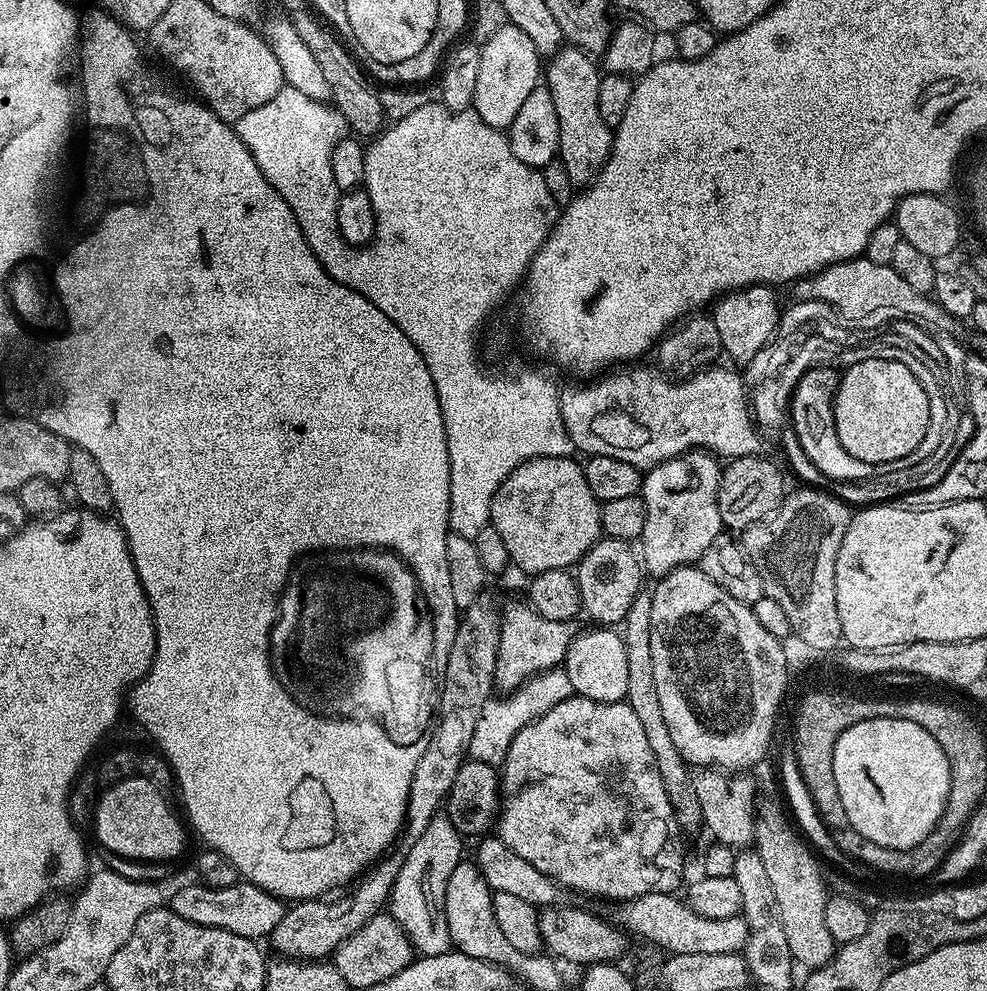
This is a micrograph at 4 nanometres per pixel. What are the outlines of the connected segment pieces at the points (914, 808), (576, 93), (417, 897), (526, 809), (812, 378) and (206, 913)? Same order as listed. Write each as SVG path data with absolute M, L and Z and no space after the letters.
M874 718L848 727L834 746L834 782L838 782L838 798L846 809L847 827L858 830L862 838L878 842L890 850L906 850L918 846L945 815L946 798L952 785L952 771L946 754L916 720Z
M564 46L546 64L546 87L558 110L558 159L565 164L566 171L576 186L591 184L612 153L613 129L602 122L602 114L598 114L598 86L602 72L597 61L595 64L592 60L595 59L589 53L582 52L575 46Z
M437 814L426 826L426 834L414 842L404 857L402 870L392 884L390 914L403 926L420 956L449 951L452 939L446 926L446 882L450 882L450 874L454 874L454 866L462 862L463 843L460 831L448 821L447 815Z
M575 694L558 702L558 706L546 710L542 718L518 730L514 742L510 742L510 750L502 765L500 786L502 811L498 817L498 839L506 846L510 846L514 854L526 858L526 862L530 862L537 870L542 870L542 874L555 880L561 889L573 888L576 892L585 892L588 896L600 895L604 900L616 900L615 902L633 900L651 892L675 893L677 891L676 887L684 876L684 852L680 849L682 833L676 824L670 798L666 798L666 786L662 786L662 774L658 772L658 762L654 762L654 753L650 750L646 734L642 731L634 710L630 710L627 702L618 704L594 702L590 698Z
M813 366L805 373L793 390L790 413L790 424L798 434L798 442L810 462L822 470L824 476L831 480L851 480L853 482L868 481L873 477L888 474L888 468L875 468L870 462L861 462L858 458L846 454L842 450L842 442L838 442L838 434L834 426L834 402L836 388L840 385L841 373L832 368Z
M199 882L184 884L173 896L170 896L170 907L174 914L186 918L186 922L230 930L230 934L242 934L242 938L255 941L259 941L260 936L271 937L274 926L282 922L286 911L285 901L280 897L247 882L225 888L207 888Z

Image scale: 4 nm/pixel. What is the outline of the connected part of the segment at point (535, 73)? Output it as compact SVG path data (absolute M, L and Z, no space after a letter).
M505 22L502 30L494 34L489 40L483 41L480 48L480 61L478 62L478 82L474 86L474 98L472 108L486 122L486 126L506 130L514 122L514 117L518 110L522 110L526 98L530 95L530 90L538 87L538 79L542 76L542 57L535 49L534 43L528 34L524 34L518 26Z

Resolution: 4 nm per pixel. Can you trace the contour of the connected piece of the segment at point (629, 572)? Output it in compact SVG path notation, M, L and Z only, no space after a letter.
M597 540L594 547L575 565L574 575L583 615L588 615L592 622L600 626L623 625L634 598L642 592L642 561L637 549L627 540Z

